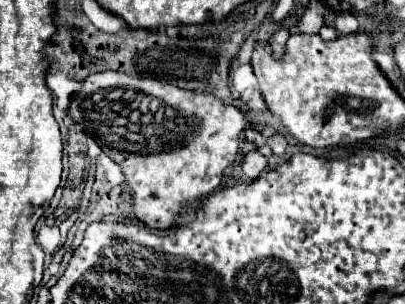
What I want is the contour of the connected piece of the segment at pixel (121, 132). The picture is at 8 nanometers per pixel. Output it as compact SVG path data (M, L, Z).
M103 71L103 73L93 73L89 75L85 81L81 81L81 91L77 91L71 99L71 105L67 109L69 117L75 121L75 123L87 123L87 133L91 133L93 137L99 137L99 145L101 149L121 167L125 179L127 179L127 185L131 189L131 197L133 197L133 215L139 223L143 223L147 229L151 231L169 231L173 225L175 225L175 219L179 217L181 209L187 205L187 201L193 201L193 199L199 199L199 197L205 197L207 193L211 193L213 189L217 189L217 185L221 183L221 177L223 177L223 171L235 161L235 155L239 151L239 135L243 129L249 127L249 121L247 117L233 105L229 103L223 103L221 99L217 99L215 95L211 93L195 93L195 91L183 91L175 85L167 85L167 83L161 83L161 81L155 81L155 79L137 79L137 77L129 77L125 73L119 73L119 71Z

